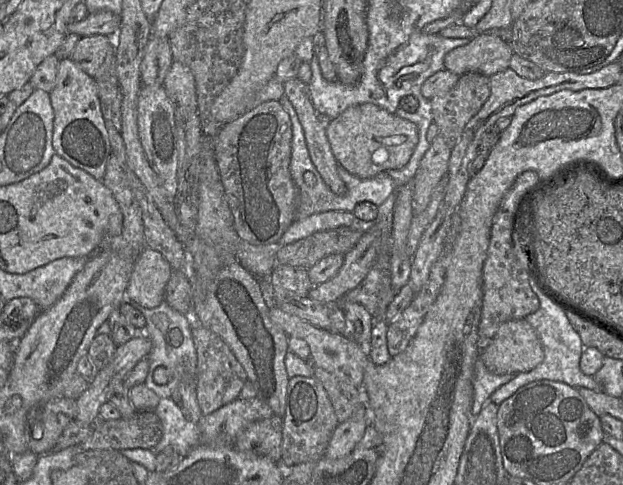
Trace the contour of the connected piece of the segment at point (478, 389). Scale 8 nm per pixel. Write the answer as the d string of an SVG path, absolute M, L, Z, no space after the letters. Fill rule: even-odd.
M479 358L473 369L473 400L471 413L476 417L487 400L499 387L513 379L515 374L495 374L487 369Z

